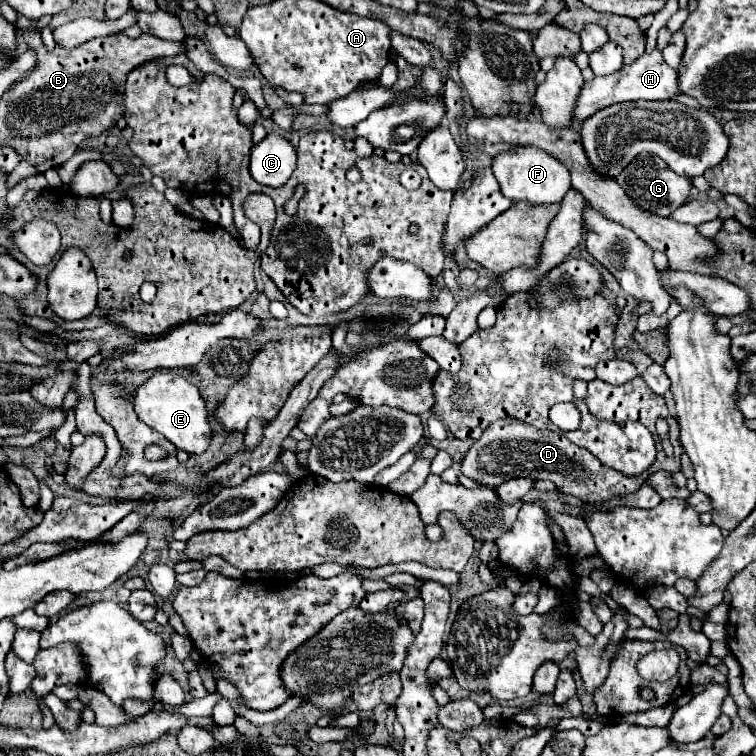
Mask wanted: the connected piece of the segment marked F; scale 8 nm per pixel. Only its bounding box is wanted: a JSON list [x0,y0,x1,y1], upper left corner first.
[493,146,571,206]

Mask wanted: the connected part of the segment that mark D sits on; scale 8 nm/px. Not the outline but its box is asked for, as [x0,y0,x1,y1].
[461,420,647,504]

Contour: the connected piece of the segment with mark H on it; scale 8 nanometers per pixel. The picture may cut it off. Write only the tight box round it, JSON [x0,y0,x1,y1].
[575,50,683,124]

